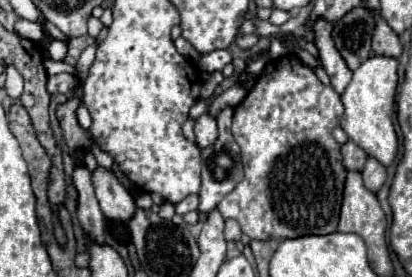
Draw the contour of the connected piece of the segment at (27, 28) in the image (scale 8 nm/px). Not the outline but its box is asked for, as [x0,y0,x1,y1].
[16,19,44,39]

